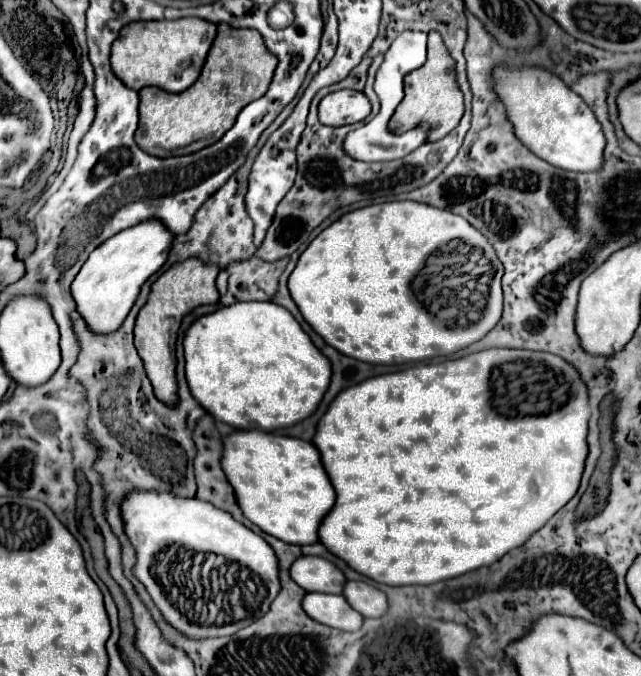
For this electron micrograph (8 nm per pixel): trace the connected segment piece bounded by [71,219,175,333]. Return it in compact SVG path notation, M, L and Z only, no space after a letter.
M147 219L113 235L89 255L73 281L71 291L79 313L85 317L89 327L95 329L95 333L111 333L121 327L123 319L139 297L143 283L167 261L173 239L175 235L171 235L159 219Z

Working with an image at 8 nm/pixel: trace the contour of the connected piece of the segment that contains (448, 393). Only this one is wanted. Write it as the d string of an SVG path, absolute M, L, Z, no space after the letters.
M485 349L455 361L415 365L397 373L365 379L363 383L353 385L335 397L325 413L325 423L321 417L313 437L325 471L337 491L335 507L319 527L319 539L351 569L385 585L431 585L459 577L479 567L489 567L511 549L523 545L527 537L537 533L561 507L565 507L575 497L589 453L589 419L591 407L583 377L579 377L579 371L571 363L563 361L563 357L555 357L555 353L529 349Z

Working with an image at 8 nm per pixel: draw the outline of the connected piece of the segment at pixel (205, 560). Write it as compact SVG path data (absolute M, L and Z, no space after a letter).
M155 491L131 493L123 501L121 511L125 519L125 533L137 551L135 575L159 605L163 617L181 633L195 639L233 635L263 617L269 611L271 601L279 595L279 561L273 547L243 523L235 521L227 511L211 507L207 501L197 497L183 499Z

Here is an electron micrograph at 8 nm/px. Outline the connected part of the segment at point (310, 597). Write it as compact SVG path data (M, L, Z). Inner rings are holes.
M307 593L303 599L303 609L311 619L341 631L359 631L363 625L363 615L355 613L343 595Z

